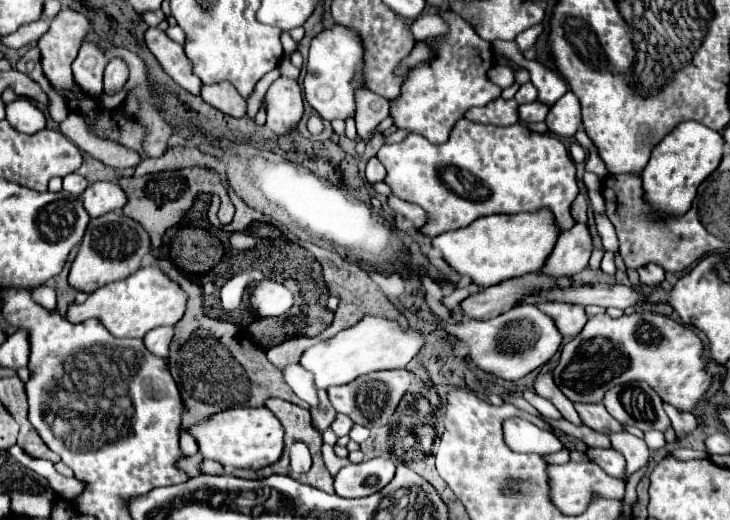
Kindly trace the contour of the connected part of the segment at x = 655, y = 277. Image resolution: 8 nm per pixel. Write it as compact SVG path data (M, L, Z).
M654 262L642 266L638 270L638 274L640 274L640 282L644 282L648 286L658 286L664 280L664 268L658 266L658 264L654 264Z

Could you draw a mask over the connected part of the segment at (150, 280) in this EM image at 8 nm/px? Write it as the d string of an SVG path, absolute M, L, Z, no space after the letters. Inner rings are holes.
M156 264L144 266L132 276L110 282L88 294L86 302L70 302L66 318L70 322L84 322L88 318L98 318L112 336L118 338L142 338L148 330L156 326L174 326L186 310L188 294Z

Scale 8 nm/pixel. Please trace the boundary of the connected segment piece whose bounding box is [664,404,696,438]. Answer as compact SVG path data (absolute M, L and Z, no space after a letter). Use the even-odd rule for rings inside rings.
M664 404L664 410L668 412L668 416L672 420L672 428L674 428L676 436L686 438L692 434L692 430L696 428L696 418L692 414L682 414L676 408L672 408L670 404Z

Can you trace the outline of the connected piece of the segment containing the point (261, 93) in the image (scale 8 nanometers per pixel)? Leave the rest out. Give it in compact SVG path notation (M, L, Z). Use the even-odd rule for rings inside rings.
M272 70L257 82L252 95L247 100L247 116L250 116L250 118L256 116L256 112L258 112L261 106L261 102L264 99L269 86L280 76L279 70Z

